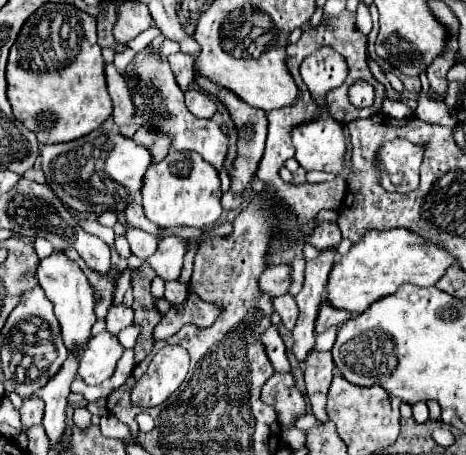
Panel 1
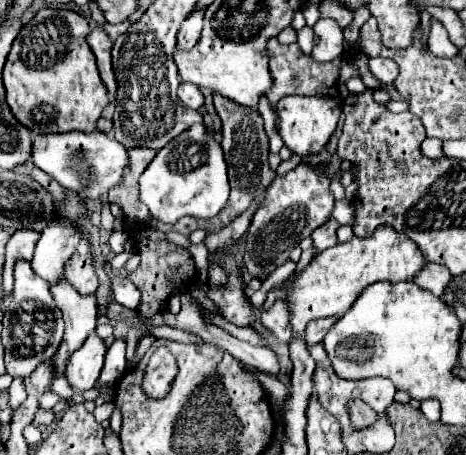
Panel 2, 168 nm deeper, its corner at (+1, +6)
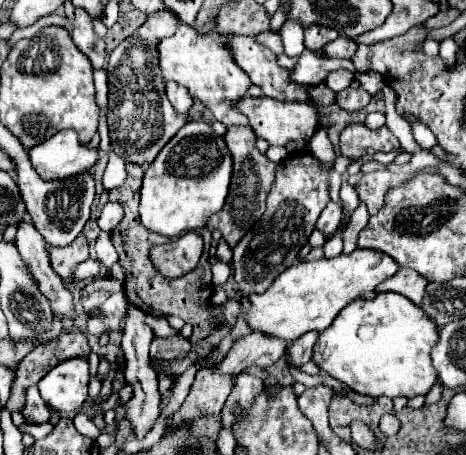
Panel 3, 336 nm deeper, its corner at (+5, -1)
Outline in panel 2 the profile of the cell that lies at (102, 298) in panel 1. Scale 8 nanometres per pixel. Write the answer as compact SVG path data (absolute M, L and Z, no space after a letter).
M80 240L78 248L68 264L68 280L76 286L76 290L82 296L90 296L98 288L98 276L96 276L92 262L90 262L88 246L84 244L84 240Z

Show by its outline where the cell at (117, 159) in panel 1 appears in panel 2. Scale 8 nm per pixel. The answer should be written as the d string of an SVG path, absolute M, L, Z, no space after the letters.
M66 132L66 134L38 134L32 148L34 164L52 176L66 192L76 192L82 200L98 200L120 184L124 170L128 168L128 150L108 138L106 132Z

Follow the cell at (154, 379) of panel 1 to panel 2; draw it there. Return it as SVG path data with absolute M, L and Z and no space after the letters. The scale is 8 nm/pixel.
M160 346L154 350L146 370L144 370L144 394L148 398L162 400L168 394L168 388L172 388L172 380L176 378L176 358L168 348Z

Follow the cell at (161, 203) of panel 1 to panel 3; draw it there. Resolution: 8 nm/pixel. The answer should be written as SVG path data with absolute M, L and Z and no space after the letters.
M206 121L186 123L146 169L140 189L140 217L146 229L178 237L184 231L206 227L210 215L220 211L232 179L232 155L220 135Z

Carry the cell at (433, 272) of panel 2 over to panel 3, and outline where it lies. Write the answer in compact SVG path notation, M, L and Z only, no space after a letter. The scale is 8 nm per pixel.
M400 267L396 271L396 275L384 279L378 287L376 293L384 293L384 291L394 291L404 295L406 299L410 299L412 303L420 303L420 299L424 297L424 287L428 285L428 281L424 277L420 277L416 271L408 269L408 267Z

